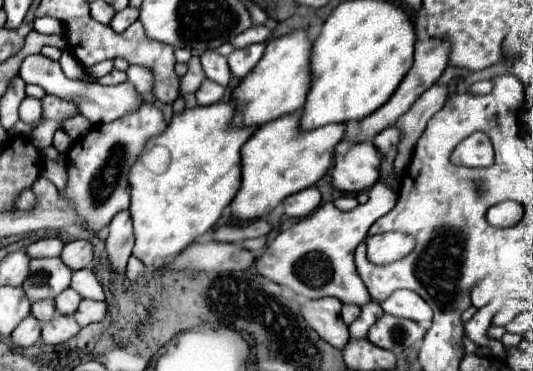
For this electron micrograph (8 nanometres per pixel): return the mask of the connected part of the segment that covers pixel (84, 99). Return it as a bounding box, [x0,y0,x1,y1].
[20,54,142,124]

